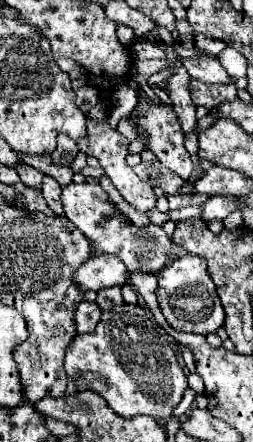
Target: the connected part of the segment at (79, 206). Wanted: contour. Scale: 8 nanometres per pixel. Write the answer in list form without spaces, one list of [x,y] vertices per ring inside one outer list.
[[[70,183],[66,187],[62,187],[62,205],[64,205],[64,215],[80,229],[84,229],[86,237],[92,241],[92,249],[94,255],[98,253],[116,253],[126,265],[128,265],[128,273],[130,269],[136,269],[136,265],[140,265],[140,269],[148,269],[150,273],[156,273],[160,267],[164,267],[170,257],[168,257],[168,249],[170,249],[170,239],[166,237],[166,233],[160,227],[146,227],[146,229],[138,229],[138,227],[124,227],[120,217],[116,217],[112,203],[108,201],[104,189],[98,183]]]

